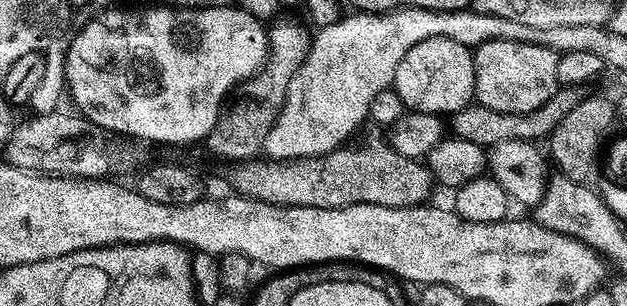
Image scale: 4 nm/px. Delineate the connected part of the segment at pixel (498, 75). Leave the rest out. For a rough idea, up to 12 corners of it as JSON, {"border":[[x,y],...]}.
{"border":[[489,40],[473,49],[474,100],[524,114],[560,85],[559,53]]}

